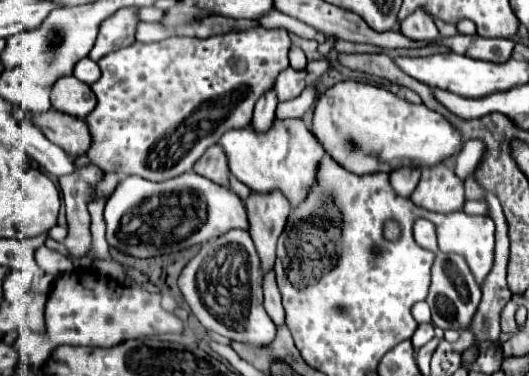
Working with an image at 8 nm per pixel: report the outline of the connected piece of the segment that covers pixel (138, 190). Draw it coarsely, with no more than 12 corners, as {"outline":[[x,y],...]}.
{"outline":[[187,172],[123,178],[111,248],[153,258],[247,230],[229,188]]}

